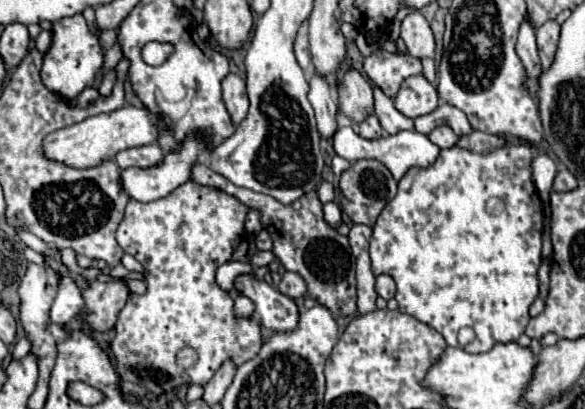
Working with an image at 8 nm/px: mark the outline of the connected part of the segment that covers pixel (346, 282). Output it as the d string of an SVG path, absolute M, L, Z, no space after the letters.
M202 162L194 164L190 180L196 184L210 184L210 188L222 188L222 192L230 192L230 196L238 196L250 210L258 210L264 230L272 236L272 252L286 270L298 272L306 280L308 294L334 316L350 316L356 312L356 258L352 256L348 238L324 222L322 204L316 192L308 192L294 204L284 206L266 194L256 194L230 184L230 180L218 176L218 172L210 172L210 166Z

